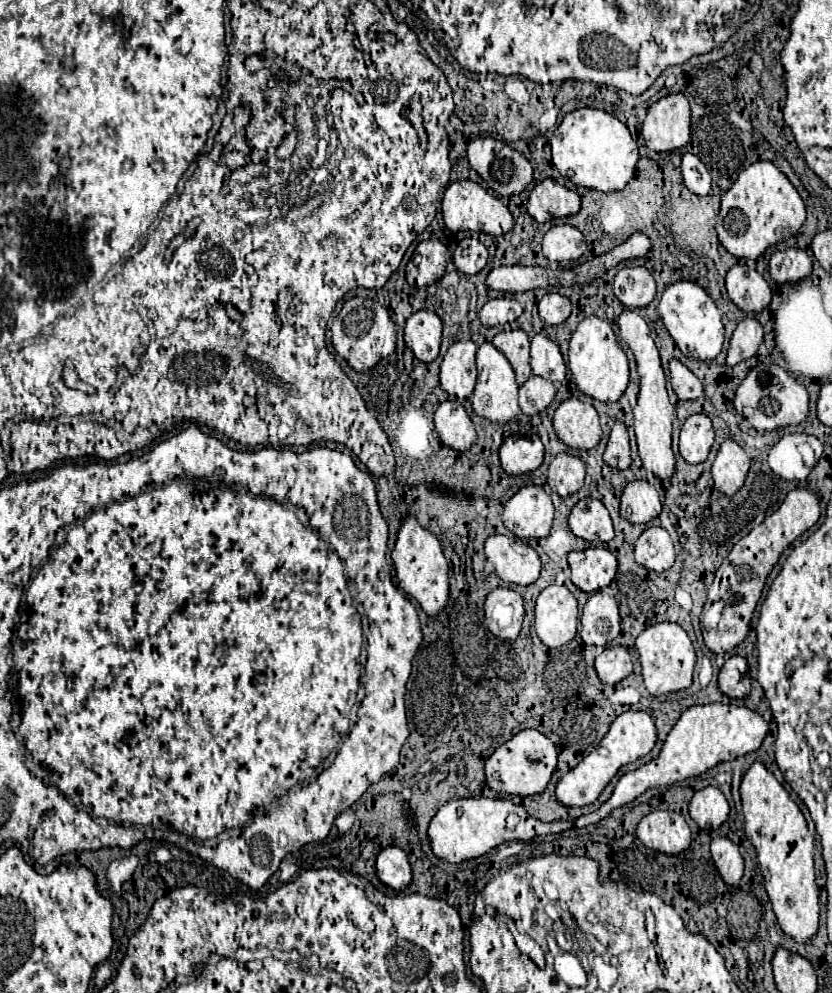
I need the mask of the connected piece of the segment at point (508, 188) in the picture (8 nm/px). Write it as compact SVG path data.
M475 138L469 148L467 148L467 158L471 168L477 170L477 174L487 182L487 186L491 190L495 190L499 196L513 196L525 190L525 186L533 180L533 168L529 164L529 160L513 150L511 146L507 146L501 140L495 138Z

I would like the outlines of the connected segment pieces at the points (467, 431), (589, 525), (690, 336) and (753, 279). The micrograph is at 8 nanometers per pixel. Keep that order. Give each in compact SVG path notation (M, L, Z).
M445 400L435 412L435 430L441 442L453 450L467 450L475 444L475 428L465 408L457 402Z
M597 498L579 500L569 514L569 528L575 536L589 542L611 542L613 524L607 508Z
M677 280L675 284L669 284L659 300L659 316L669 330L671 338L675 340L677 348L687 356L695 356L697 360L713 360L721 348L723 348L723 324L721 324L721 312L717 310L711 296L691 280Z
M737 264L727 270L725 288L731 302L747 314L761 312L771 302L771 288L765 278L745 264Z

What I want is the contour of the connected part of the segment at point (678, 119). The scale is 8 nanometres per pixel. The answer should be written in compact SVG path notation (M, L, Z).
M669 94L657 100L641 126L649 150L669 152L683 148L691 136L691 112L685 94Z

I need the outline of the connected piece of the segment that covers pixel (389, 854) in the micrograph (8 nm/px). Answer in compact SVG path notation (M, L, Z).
M387 846L377 856L377 878L393 888L403 890L411 882L411 866L405 852L397 846Z

